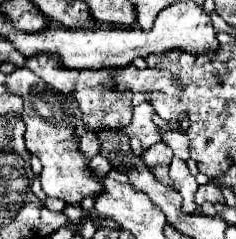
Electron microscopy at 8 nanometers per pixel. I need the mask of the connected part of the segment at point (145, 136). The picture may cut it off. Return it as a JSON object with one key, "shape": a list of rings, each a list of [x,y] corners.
{"shape":[[[143,102],[133,108],[133,120],[129,126],[123,128],[123,132],[131,138],[131,146],[137,156],[141,156],[143,150],[161,140],[161,130],[155,126],[153,114],[153,106],[149,102]]]}

